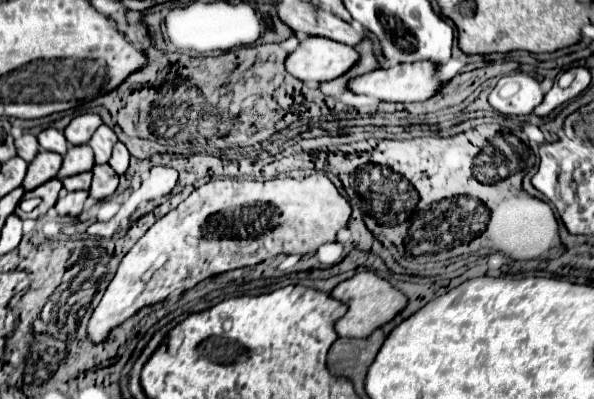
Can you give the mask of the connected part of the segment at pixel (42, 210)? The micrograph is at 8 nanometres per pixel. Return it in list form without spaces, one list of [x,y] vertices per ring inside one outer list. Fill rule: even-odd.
[[[56,178],[56,180],[50,180],[50,182],[46,182],[46,184],[30,190],[30,192],[26,192],[24,198],[38,196],[38,198],[42,198],[42,204],[38,208],[34,208],[30,214],[24,214],[22,218],[40,218],[42,214],[46,214],[56,204],[60,190],[62,190],[62,182]]]

